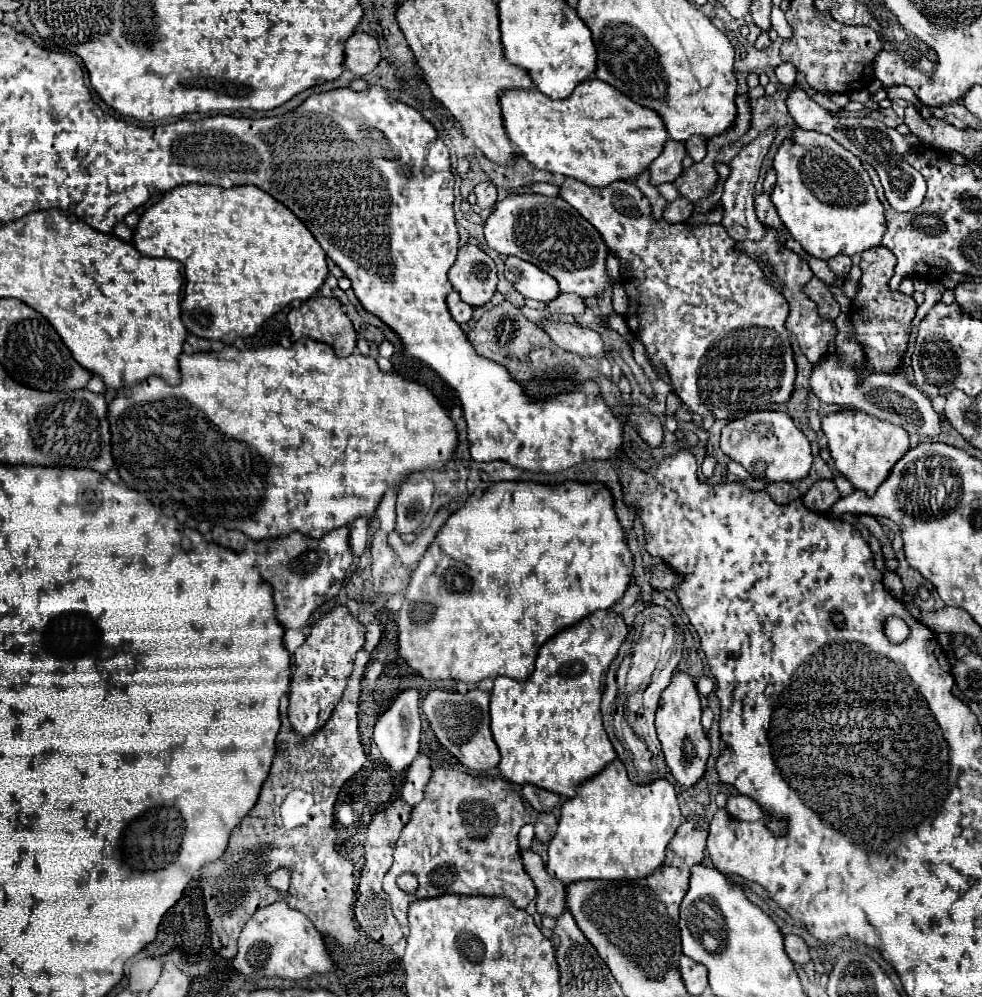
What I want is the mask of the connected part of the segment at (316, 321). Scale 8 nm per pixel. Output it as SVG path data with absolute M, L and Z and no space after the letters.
M313 296L313 298L301 302L299 308L293 308L287 314L287 322L292 342L303 338L303 336L307 336L307 338L313 338L317 342L325 342L325 344L333 346L335 352L337 352L337 356L349 356L349 354L355 352L357 334L353 330L351 320L341 310L341 302L335 300L335 298L319 298L319 296Z

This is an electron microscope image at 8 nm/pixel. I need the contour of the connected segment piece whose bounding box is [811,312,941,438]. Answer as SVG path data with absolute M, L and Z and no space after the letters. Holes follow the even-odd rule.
M841 312L841 332L837 334L837 354L831 354L827 360L819 362L811 374L811 388L813 394L825 404L839 404L839 406L853 406L865 414L873 414L881 420L889 420L901 428L905 428L915 438L935 438L939 436L939 414L929 404L929 398L921 394L915 386L905 380L901 368L893 374L863 374L855 370L855 364L863 362L863 350L853 340L853 326L849 324L849 316ZM859 376L865 378L863 384L857 384Z

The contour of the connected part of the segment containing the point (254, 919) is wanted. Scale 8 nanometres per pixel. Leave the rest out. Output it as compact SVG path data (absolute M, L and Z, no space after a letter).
M285 902L269 904L257 910L243 926L239 936L239 952L231 960L233 968L245 976L279 976L289 980L303 980L311 974L333 972L333 960L325 948L323 936L301 912L289 908Z

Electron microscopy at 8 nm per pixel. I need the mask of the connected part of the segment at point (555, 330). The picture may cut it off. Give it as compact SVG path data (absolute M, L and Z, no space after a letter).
M543 320L541 328L551 336L551 340L559 348L567 352L575 352L579 356L603 354L603 340L595 330L583 328L579 324L563 324L563 322L551 322L551 320Z

